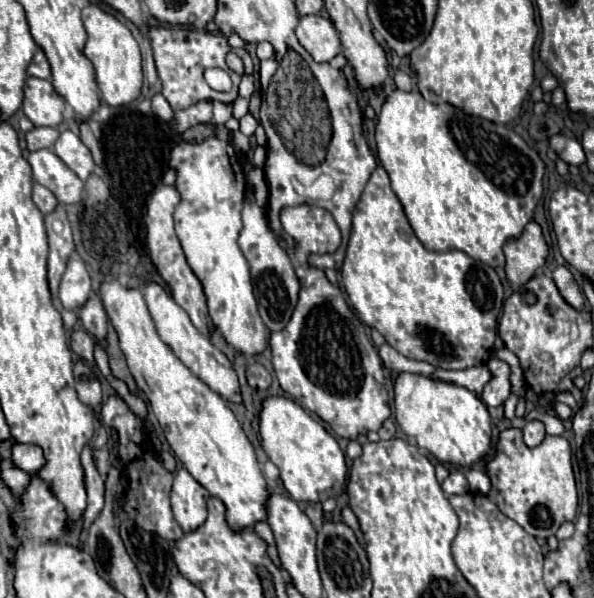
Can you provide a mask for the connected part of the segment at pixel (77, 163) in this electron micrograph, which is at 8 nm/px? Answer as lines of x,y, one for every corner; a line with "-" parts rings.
63,131
59,135
55,143
55,153
81,181
85,181
95,171
95,163
89,149
71,131

